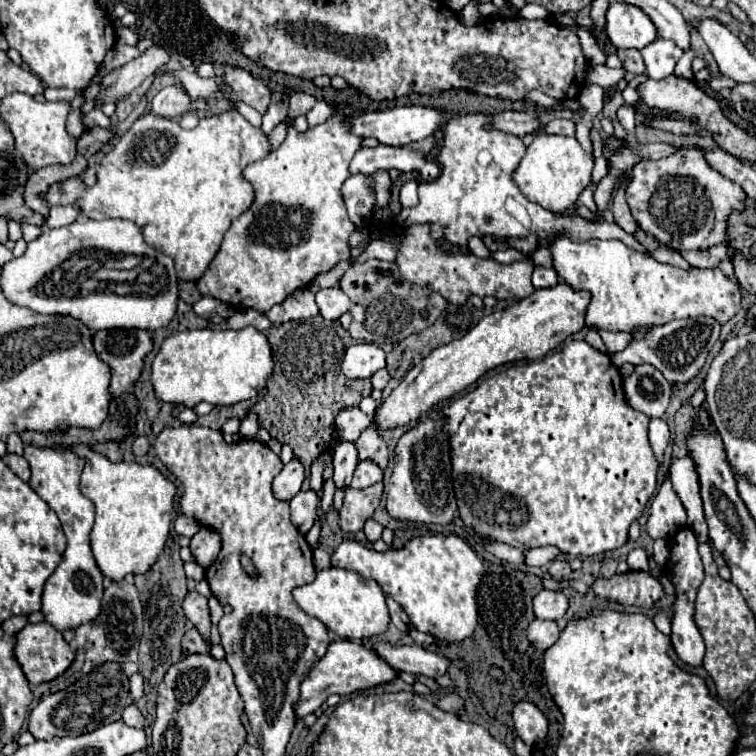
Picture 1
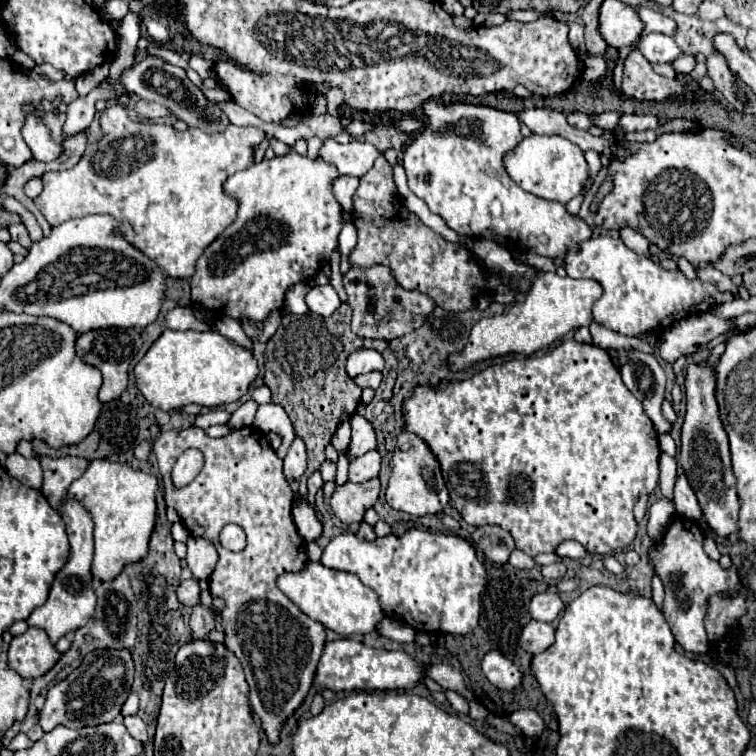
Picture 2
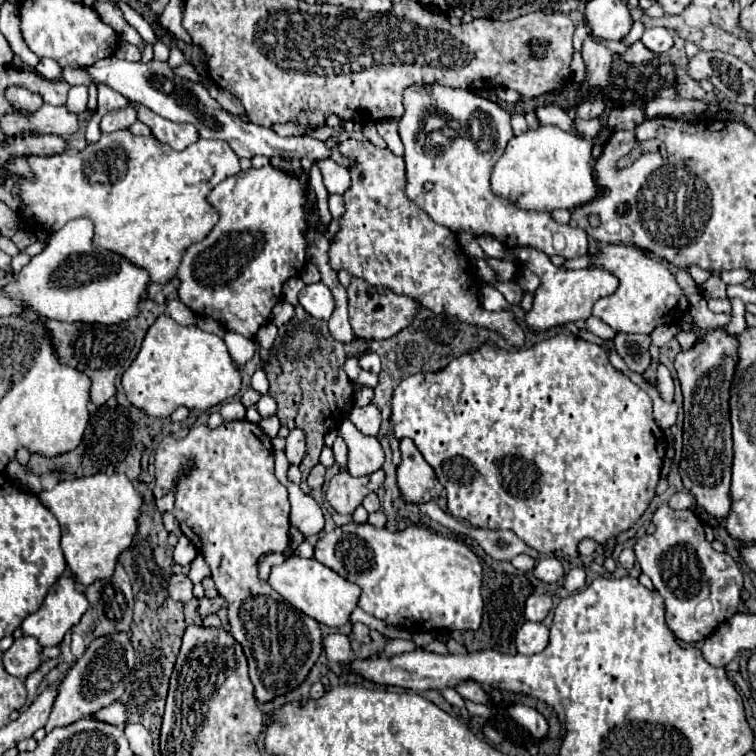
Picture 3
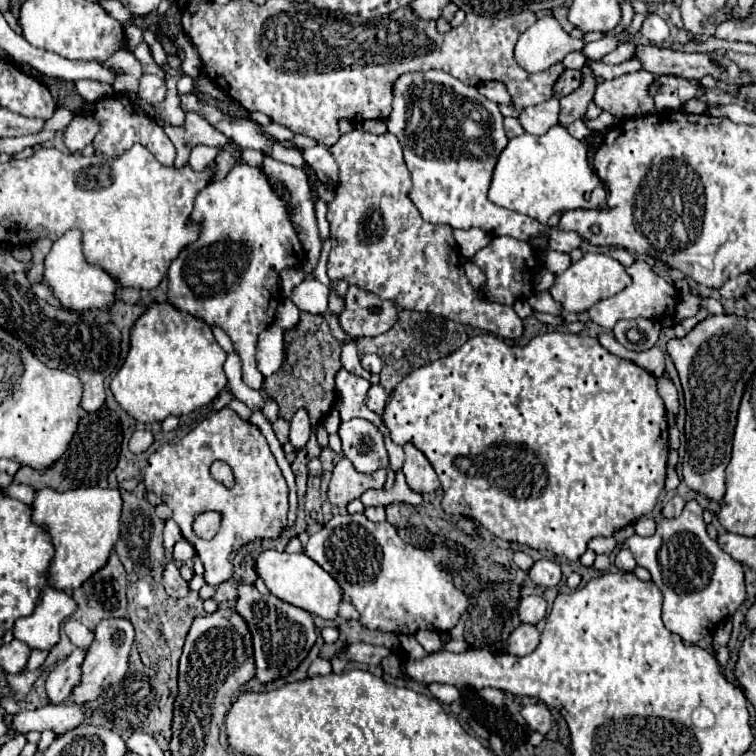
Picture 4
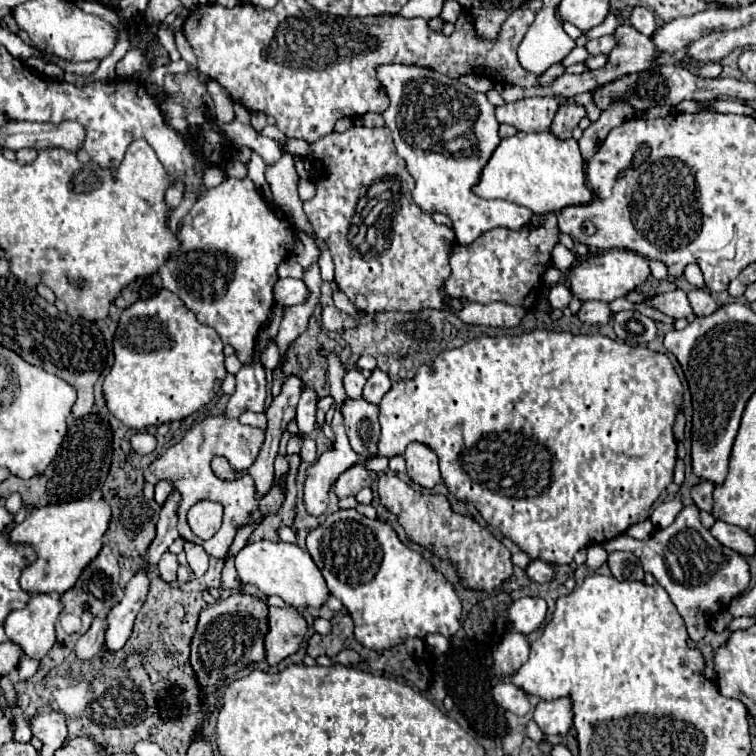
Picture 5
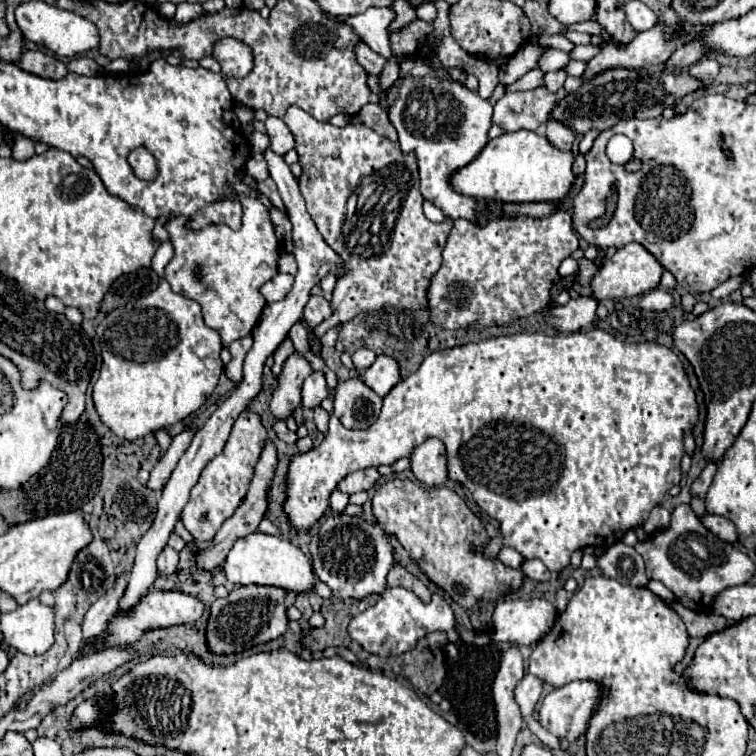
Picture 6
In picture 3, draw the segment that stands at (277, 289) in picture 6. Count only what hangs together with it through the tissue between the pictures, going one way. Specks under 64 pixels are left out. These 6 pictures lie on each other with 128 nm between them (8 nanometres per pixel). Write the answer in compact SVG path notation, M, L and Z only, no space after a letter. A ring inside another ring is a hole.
M322 282L304 286L300 290L300 294L298 294L298 302L314 318L328 320L330 314L334 312L334 298L332 298L330 290Z

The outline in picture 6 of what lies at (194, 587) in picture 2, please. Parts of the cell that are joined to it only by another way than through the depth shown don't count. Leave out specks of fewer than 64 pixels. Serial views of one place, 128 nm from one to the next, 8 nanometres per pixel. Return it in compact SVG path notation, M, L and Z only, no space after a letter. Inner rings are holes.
M166 546L166 548L160 552L160 556L158 556L158 560L156 560L156 566L158 566L158 572L164 574L164 576L174 574L174 572L176 572L176 566L178 566L178 552L176 552L174 548Z

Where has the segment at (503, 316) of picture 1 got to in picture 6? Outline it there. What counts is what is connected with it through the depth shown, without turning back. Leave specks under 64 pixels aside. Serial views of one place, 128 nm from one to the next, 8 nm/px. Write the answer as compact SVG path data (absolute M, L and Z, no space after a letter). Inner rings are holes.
M630 242L616 250L616 254L606 260L600 266L600 272L592 278L592 290L596 300L608 300L608 298L622 298L622 296L640 296L650 290L654 290L660 284L660 276L664 272L664 266L642 246L636 242Z

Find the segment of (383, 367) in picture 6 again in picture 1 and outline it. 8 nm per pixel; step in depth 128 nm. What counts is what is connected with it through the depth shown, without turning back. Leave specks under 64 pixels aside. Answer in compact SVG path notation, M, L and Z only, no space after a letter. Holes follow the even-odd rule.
M342 442L334 448L334 482L336 486L350 486L352 474L358 466L358 450L354 442Z

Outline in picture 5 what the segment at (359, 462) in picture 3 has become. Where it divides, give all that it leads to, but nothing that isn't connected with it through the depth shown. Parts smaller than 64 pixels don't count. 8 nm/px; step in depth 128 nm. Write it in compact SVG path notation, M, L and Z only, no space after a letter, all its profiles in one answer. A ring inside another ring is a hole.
M346 398L340 404L340 412L344 416L346 434L350 438L352 448L362 454L364 466L376 474L388 470L388 458L376 456L376 442L380 436L378 424L378 406L364 398Z

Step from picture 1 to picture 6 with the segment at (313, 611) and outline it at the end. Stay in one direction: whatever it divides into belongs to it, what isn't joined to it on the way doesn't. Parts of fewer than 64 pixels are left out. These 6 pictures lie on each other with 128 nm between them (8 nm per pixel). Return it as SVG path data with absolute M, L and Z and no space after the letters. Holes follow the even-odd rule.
M254 532L236 540L226 560L222 562L222 570L228 582L240 584L240 586L250 586L250 584L278 586L288 592L300 594L300 592L310 592L310 588L314 588L316 584L310 558L298 546L294 546L290 540L282 540L278 536L270 536L262 532Z

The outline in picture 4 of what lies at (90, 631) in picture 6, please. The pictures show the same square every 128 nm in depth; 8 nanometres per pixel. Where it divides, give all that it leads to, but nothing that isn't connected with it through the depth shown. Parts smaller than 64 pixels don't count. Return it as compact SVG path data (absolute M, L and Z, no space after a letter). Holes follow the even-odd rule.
M76 648L66 662L62 662L60 666L56 666L56 670L50 672L48 680L46 680L46 692L48 692L48 700L52 704L62 702L64 698L68 698L72 694L72 688L76 688L76 684L80 684L80 664L84 662L86 656L86 648Z

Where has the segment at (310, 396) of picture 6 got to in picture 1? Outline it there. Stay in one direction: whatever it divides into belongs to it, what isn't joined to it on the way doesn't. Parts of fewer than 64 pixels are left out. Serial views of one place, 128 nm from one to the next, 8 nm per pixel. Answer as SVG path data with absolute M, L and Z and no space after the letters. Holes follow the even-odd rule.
M296 456L284 466L284 470L274 478L274 494L280 500L290 500L294 494L300 492L304 480L304 466Z

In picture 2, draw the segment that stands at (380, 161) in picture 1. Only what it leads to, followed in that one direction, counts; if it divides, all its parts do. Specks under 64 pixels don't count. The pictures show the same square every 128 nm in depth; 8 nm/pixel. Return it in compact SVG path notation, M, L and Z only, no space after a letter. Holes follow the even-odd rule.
M324 140L320 150L318 150L318 156L336 166L340 174L348 174L348 176L364 176L374 160L380 156L382 152L378 152L378 148L374 144L368 144L368 142L348 142L348 144L338 144L334 140Z

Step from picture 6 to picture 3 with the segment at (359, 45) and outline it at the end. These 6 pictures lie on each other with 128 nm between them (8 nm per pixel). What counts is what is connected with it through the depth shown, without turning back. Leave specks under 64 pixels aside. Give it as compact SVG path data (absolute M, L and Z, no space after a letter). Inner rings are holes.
M412 84L404 88L404 116L398 120L398 134L404 144L404 160L408 170L406 196L424 210L436 224L450 228L452 232L466 232L472 236L490 234L508 248L532 246L548 256L560 254L566 260L588 254L588 236L582 228L572 228L568 224L556 224L548 212L526 212L516 208L506 198L492 194L490 174L496 160L504 154L508 140L512 138L510 114L496 102L482 98L466 88L448 88L442 84ZM554 234L562 234L564 248L554 248Z

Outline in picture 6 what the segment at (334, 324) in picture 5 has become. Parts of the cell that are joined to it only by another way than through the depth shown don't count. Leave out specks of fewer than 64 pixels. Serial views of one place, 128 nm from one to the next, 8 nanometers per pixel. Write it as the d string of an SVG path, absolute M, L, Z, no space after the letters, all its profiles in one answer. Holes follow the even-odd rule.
M310 296L308 304L304 306L302 318L304 318L304 322L306 322L310 328L314 328L314 326L320 324L322 320L326 320L330 314L332 314L330 302L328 302L324 296Z

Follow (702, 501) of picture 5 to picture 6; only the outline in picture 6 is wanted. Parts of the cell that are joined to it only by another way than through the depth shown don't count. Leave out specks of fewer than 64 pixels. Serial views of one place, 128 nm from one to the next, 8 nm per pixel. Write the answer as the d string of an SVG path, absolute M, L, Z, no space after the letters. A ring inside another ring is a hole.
M709 462L700 476L692 483L690 494L692 497L696 496L702 498L706 497L707 491L713 481L714 475L717 471L717 464Z

